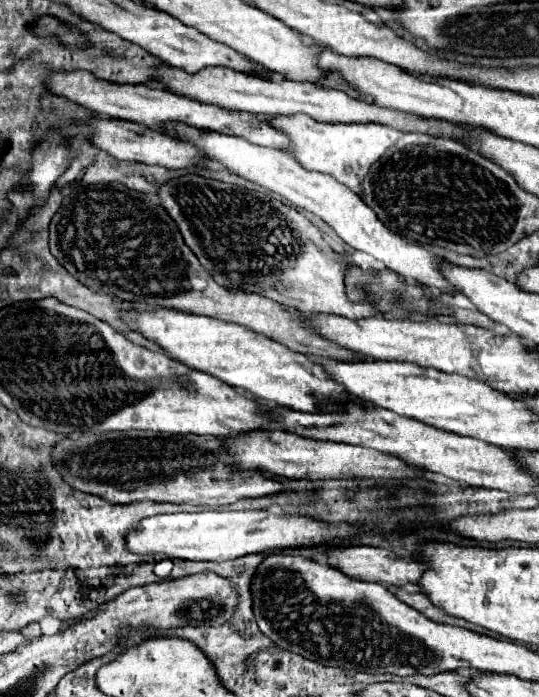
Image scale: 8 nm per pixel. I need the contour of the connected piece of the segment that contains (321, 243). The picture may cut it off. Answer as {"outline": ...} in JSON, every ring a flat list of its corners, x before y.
{"outline":[[185,174,179,182,169,182,159,188,159,198,169,216,177,222,185,244,199,258,201,266,213,276,217,284,227,290,241,290,249,294,261,294,287,308,295,308,303,314,335,314,349,320,373,318,381,312,375,308,373,298,353,302,347,298,345,278,349,264,323,240,323,234,293,206,283,204,277,196,263,190,249,190,245,186,233,186,219,180,207,180,197,174]]}

